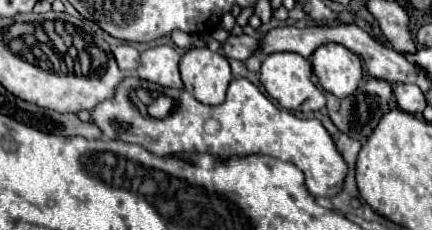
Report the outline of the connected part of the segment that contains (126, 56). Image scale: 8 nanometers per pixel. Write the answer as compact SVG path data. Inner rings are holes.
M129 43L119 45L113 51L113 55L115 55L117 65L119 65L121 71L133 71L137 67L137 63L139 63L139 51L133 45L129 45Z

